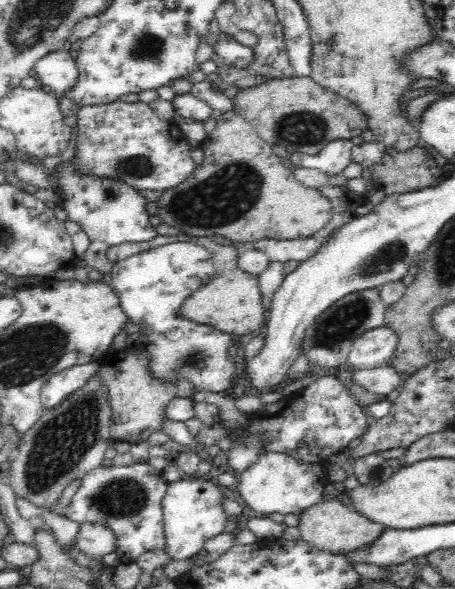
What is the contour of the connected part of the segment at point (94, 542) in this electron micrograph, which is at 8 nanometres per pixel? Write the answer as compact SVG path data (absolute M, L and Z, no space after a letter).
M85 523L80 525L74 544L83 554L102 559L116 550L117 539L105 523Z

